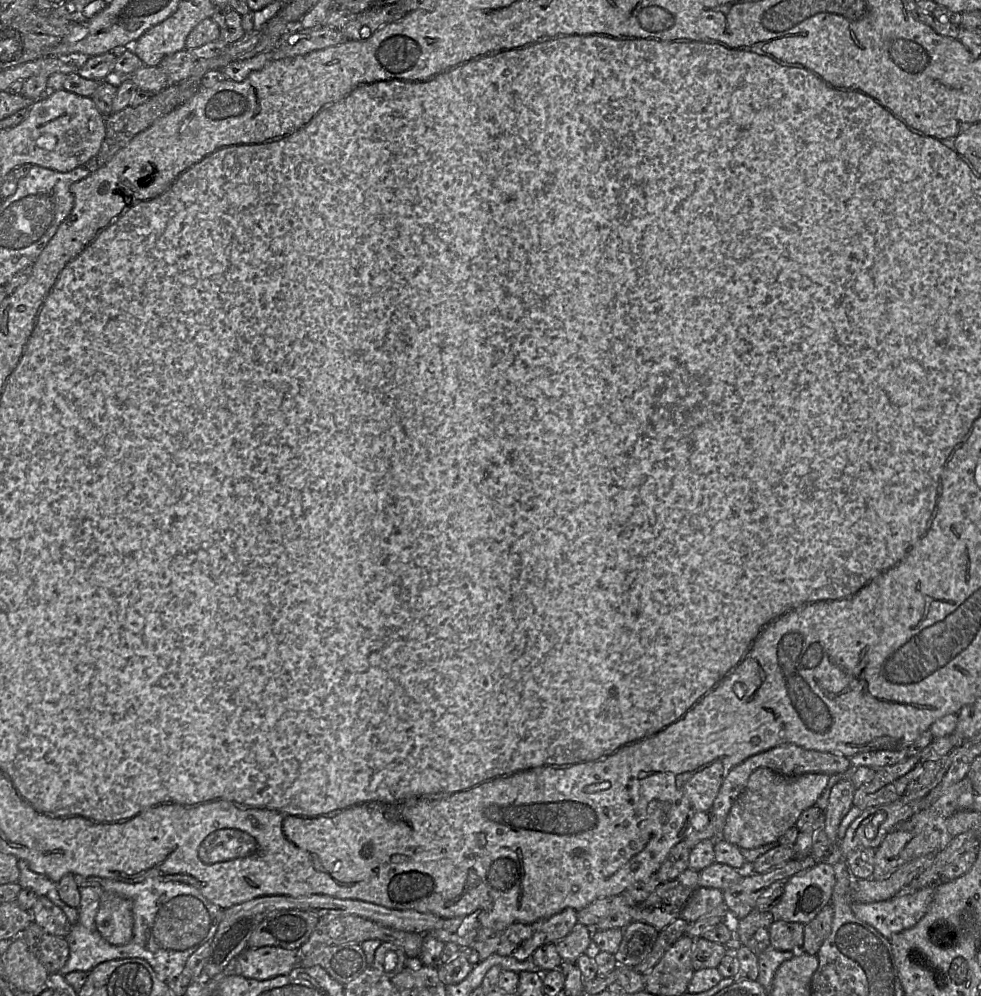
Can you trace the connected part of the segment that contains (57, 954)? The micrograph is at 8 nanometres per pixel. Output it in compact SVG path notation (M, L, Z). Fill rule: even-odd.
M34 922L30 923L18 937L26 943L29 951L50 975L58 973L69 958L66 939L46 933Z

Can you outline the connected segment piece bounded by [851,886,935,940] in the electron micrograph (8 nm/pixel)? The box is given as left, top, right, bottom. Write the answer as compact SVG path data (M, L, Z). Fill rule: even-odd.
M927 886L918 890L906 889L883 901L853 901L851 909L858 919L890 940L894 934L909 929L920 921L930 906L934 890L935 886Z

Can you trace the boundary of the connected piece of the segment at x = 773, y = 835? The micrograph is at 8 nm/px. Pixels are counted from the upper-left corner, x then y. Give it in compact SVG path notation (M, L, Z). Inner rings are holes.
M757 768L750 774L745 788L732 804L720 838L746 849L776 842L789 828L795 826L804 810L816 804L828 781L829 776L822 773L783 776L770 768Z

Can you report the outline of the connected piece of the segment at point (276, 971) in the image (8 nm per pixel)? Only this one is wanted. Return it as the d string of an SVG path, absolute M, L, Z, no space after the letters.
M275 946L246 948L235 959L235 974L256 980L289 974L300 964L299 949Z

